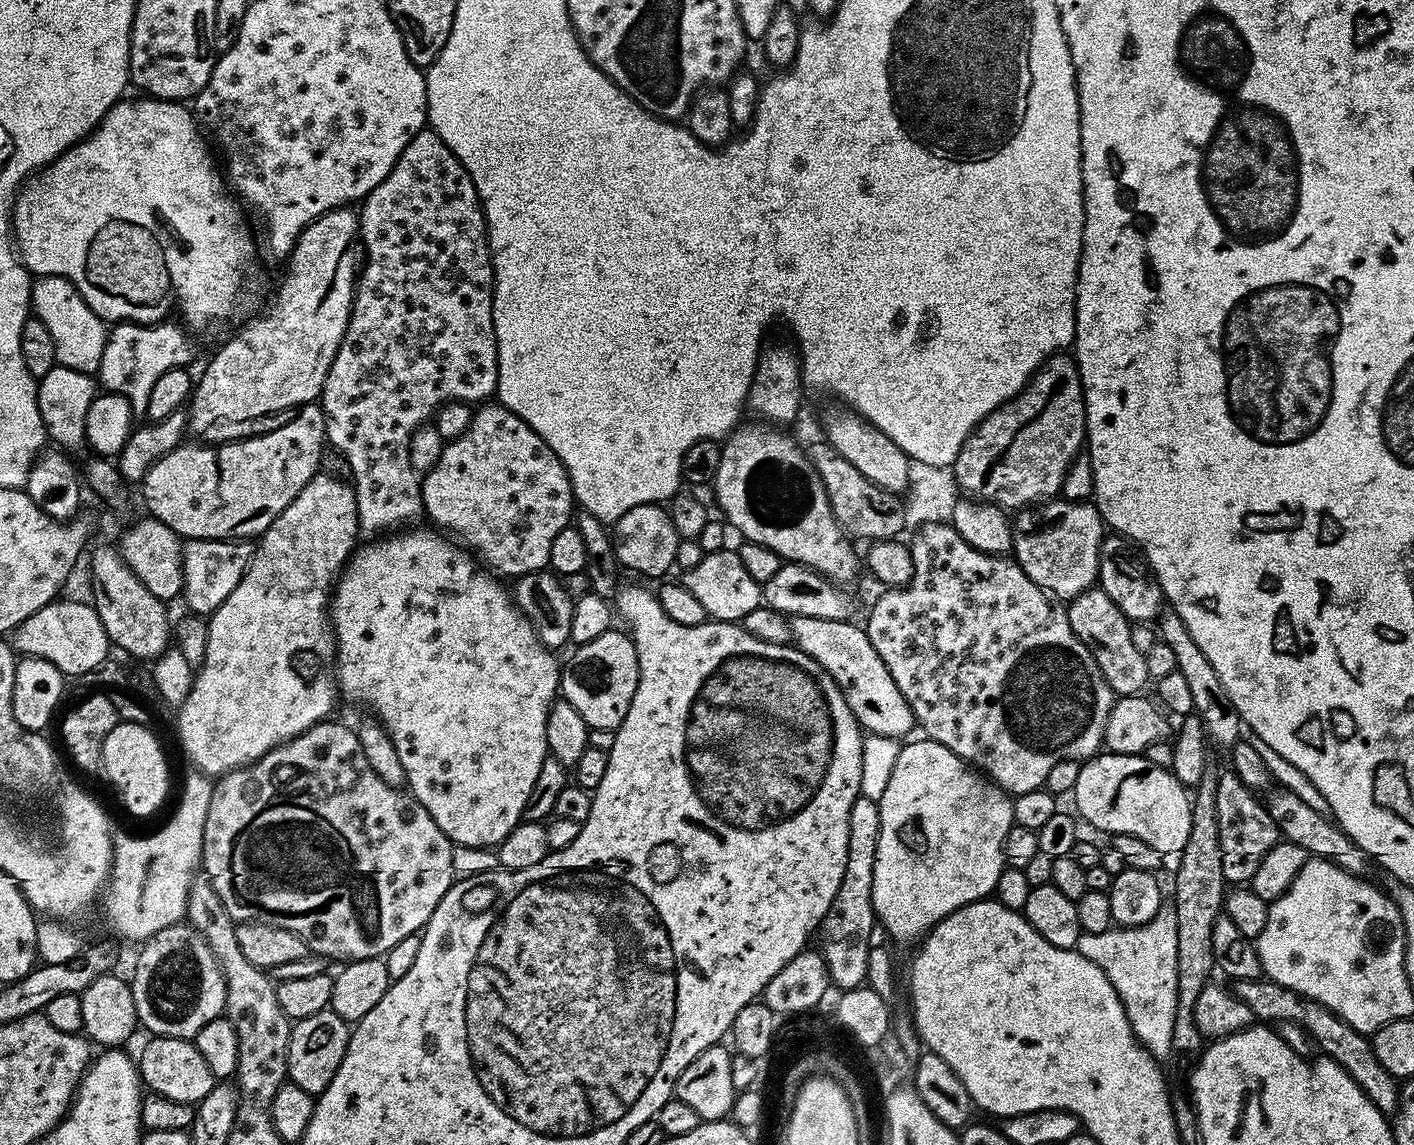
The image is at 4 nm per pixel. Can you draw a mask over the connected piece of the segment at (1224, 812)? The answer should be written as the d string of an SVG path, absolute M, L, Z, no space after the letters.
M1228 770L1221 775L1217 790L1218 834L1222 848L1222 874L1232 886L1247 885L1254 872L1275 844L1281 843L1279 826L1270 818L1263 799L1253 789L1247 788L1235 772Z

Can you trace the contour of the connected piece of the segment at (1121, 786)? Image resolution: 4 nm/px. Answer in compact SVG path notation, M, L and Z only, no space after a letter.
M1102 752L1098 755L1092 757L1090 760L1085 761L1079 770L1078 780L1075 783L1075 786L1072 791L1072 798L1074 798L1076 802L1077 815L1083 820L1083 818L1094 828L1102 831L1108 832L1107 835L1123 835L1123 836L1132 836L1136 838L1140 838L1144 842L1150 843L1150 846L1154 847L1154 850L1158 850L1162 856L1168 856L1168 854L1177 855L1181 853L1183 847L1188 841L1188 836L1190 836L1190 828L1191 828L1191 797L1187 792L1185 785L1182 785L1178 782L1177 778L1173 773L1166 768L1158 767L1152 764L1148 759L1146 759L1145 755L1118 755L1116 753Z

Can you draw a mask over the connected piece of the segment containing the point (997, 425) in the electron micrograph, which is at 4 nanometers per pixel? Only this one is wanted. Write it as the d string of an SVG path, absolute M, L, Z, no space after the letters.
M1068 354L1052 356L1028 379L1028 385L1013 400L1007 400L1002 407L995 408L969 434L966 442L962 442L958 458L951 464L956 476L956 487L977 501L996 504L1005 510L1023 510L1059 497L1073 460L1081 455L1085 447L1085 426L1084 387L1076 361Z

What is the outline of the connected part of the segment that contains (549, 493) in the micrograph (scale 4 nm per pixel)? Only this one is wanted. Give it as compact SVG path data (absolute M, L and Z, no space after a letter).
M499 402L481 403L479 407L473 411L472 421L466 431L459 436L457 440L450 440L445 443L442 454L438 460L434 462L434 466L429 472L423 473L420 482L420 496L424 500L423 515L425 517L429 516L429 518L433 520L431 523L435 525L437 529L443 530L449 537L459 541L465 549L471 550L474 553L475 559L479 561L485 569L491 570L500 578L505 578L504 576L519 578L531 572L545 571L545 569L549 567L550 546L554 543L554 537L558 534L562 534L562 530L569 527L570 521L574 516L574 511L572 512L572 508L574 509L572 483L568 477L568 472L564 469L562 462L558 458L558 454L554 454L554 450L550 450L550 446L546 446L544 439L526 422L522 422L522 418L518 418L518 414L514 414L509 408L504 407L504 405Z

